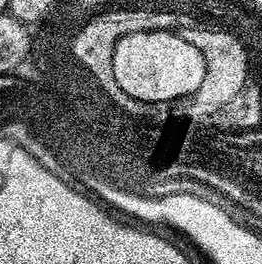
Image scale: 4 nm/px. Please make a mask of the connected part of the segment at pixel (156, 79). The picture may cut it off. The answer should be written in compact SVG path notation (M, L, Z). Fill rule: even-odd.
M134 32L122 36L113 50L114 78L126 95L144 102L187 98L202 84L206 64L198 46L185 40L183 33Z

